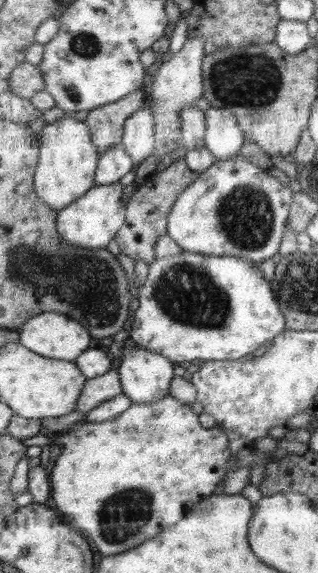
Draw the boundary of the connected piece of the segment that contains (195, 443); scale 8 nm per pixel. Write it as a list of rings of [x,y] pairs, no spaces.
[[[170,395],[161,398],[155,404],[135,404],[133,403],[126,412],[113,420],[105,422],[88,423],[82,422],[70,431],[60,434],[60,449],[61,455],[54,464],[54,469],[51,474],[51,500],[57,504],[56,510],[69,514],[75,518],[75,524],[81,526],[81,530],[93,540],[93,544],[97,546],[99,552],[111,556],[111,554],[121,554],[125,550],[131,550],[135,546],[139,546],[141,542],[157,536],[159,532],[177,524],[179,520],[183,520],[186,514],[205,497],[215,494],[216,486],[222,481],[226,475],[226,466],[231,457],[231,452],[227,448],[228,438],[226,432],[223,432],[221,427],[203,428],[200,425],[198,415],[195,414],[189,404],[183,404],[179,400],[175,400]]]

